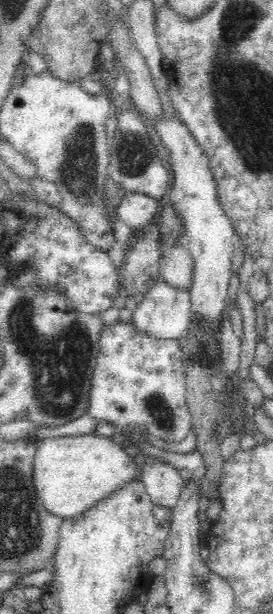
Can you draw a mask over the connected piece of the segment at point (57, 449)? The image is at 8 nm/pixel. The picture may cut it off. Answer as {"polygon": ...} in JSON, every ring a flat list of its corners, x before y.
{"polygon":[[90,433,44,438,36,444,33,485,46,510,60,519,75,518,106,494,139,476,139,467,132,455,112,438]]}

